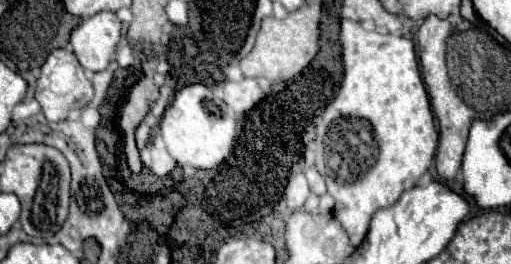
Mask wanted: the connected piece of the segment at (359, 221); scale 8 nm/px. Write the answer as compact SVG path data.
M341 20L341 56L343 56L343 82L333 102L317 122L317 136L327 154L327 192L335 200L333 216L347 230L351 246L359 246L369 230L375 210L393 206L405 190L415 188L419 178L434 161L439 141L429 98L419 74L413 42L405 36L367 32L359 22Z

